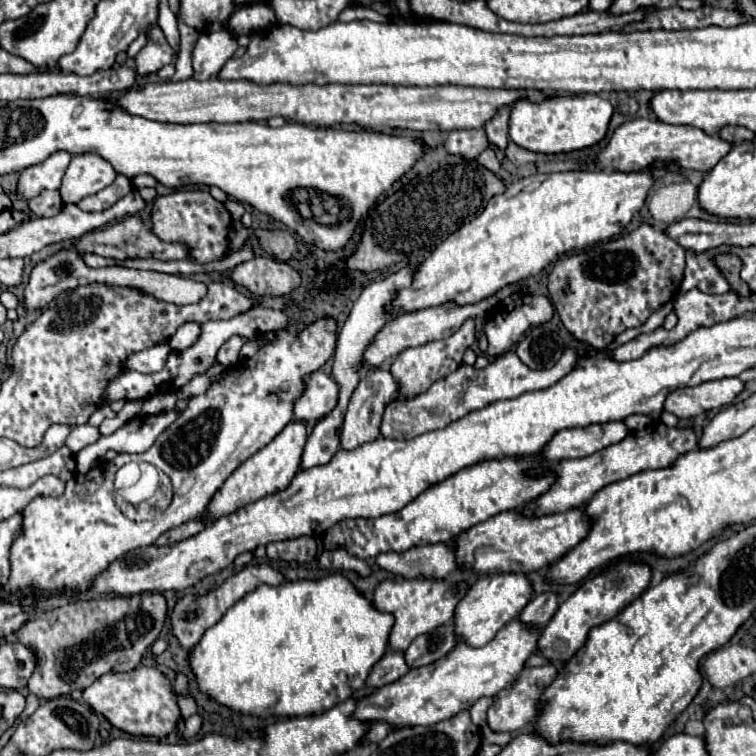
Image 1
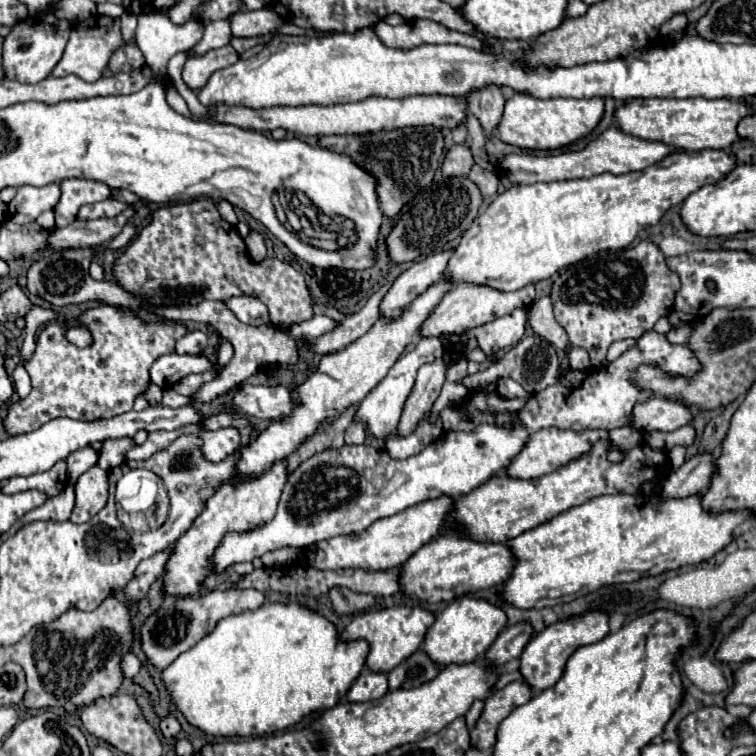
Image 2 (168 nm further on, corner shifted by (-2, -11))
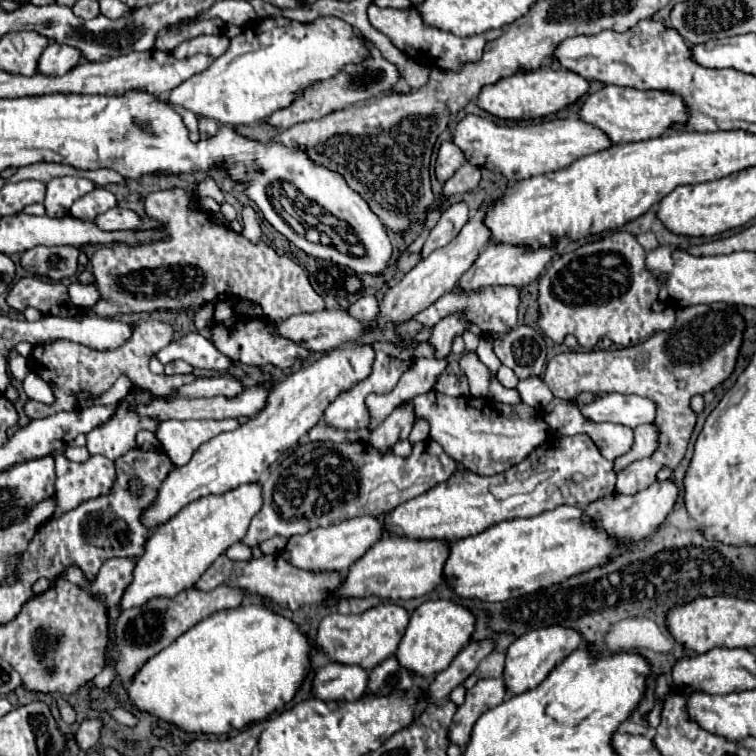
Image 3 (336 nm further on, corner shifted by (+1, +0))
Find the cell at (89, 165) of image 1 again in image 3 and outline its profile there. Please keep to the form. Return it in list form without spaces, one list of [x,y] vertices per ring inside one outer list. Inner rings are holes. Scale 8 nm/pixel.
[[[55,177],[47,183],[45,193],[45,209],[49,217],[65,217],[69,215],[71,205],[89,193],[95,187],[93,181],[83,177]]]

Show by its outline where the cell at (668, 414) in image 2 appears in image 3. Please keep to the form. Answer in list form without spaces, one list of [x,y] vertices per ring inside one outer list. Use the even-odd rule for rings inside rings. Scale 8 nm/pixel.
[[[607,393],[599,395],[593,405],[579,405],[581,415],[591,423],[615,423],[635,429],[655,419],[655,403],[639,395]]]

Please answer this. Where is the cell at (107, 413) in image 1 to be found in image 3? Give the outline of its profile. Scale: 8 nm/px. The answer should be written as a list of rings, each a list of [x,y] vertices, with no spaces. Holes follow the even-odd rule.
[[[139,431],[137,433],[137,447],[139,449],[145,449],[145,451],[149,451],[149,449],[161,449],[161,443],[157,441],[157,437],[151,433],[151,431]]]

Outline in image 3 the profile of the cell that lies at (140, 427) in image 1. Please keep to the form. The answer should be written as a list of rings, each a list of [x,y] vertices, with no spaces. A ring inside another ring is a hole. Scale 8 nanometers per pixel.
[[[221,419],[221,421],[161,421],[155,435],[163,445],[163,451],[169,455],[169,459],[175,465],[187,465],[193,453],[203,445],[205,441],[213,439],[215,435],[223,431],[237,429],[237,419]]]

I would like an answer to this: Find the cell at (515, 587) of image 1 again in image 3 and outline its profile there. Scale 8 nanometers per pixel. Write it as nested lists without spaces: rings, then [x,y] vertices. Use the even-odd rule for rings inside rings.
[[[443,599],[427,601],[411,613],[409,625],[401,637],[395,657],[401,667],[409,669],[409,673],[431,679],[449,667],[449,661],[453,661],[453,657],[463,649],[465,643],[469,643],[473,629],[475,617],[465,607]]]

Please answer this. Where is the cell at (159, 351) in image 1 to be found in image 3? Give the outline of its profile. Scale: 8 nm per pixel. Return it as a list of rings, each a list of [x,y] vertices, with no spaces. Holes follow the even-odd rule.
[[[187,333],[181,339],[171,341],[157,353],[161,363],[171,363],[175,359],[187,361],[195,369],[207,371],[227,371],[233,367],[233,359],[225,357],[209,339],[199,333]]]

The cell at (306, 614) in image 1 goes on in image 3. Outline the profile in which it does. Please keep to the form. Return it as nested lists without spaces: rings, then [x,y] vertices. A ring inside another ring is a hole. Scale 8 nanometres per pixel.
[[[247,605],[217,611],[185,631],[169,647],[153,655],[133,675],[133,681],[127,687],[129,703],[135,709],[147,711],[149,715],[159,717],[161,721],[167,721],[187,733],[225,735],[227,731],[239,731],[253,721],[263,721],[273,711],[289,703],[309,671],[311,651],[313,647],[307,643],[307,637],[299,631],[299,627],[271,609]]]

